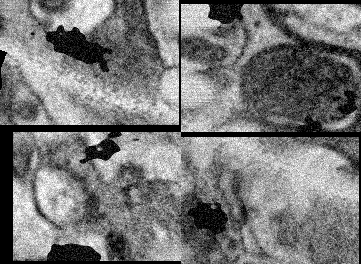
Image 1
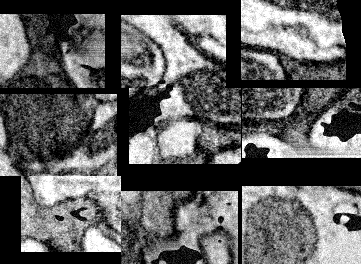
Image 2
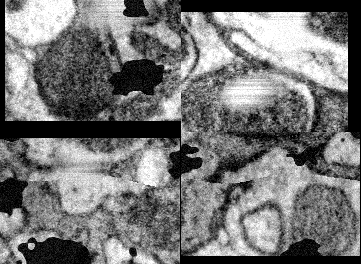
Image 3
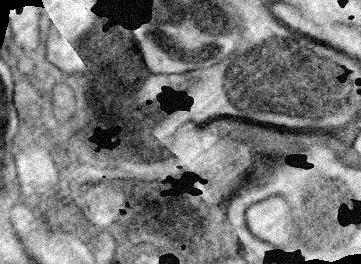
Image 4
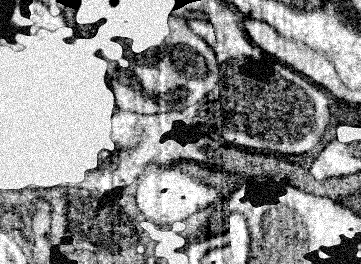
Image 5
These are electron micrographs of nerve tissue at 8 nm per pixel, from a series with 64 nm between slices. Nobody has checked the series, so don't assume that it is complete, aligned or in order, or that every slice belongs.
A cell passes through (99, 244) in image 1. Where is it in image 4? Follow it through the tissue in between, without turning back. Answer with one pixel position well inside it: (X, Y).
(59, 252)

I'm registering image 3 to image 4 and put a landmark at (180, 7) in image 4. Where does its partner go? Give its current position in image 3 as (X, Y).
(157, 8)

